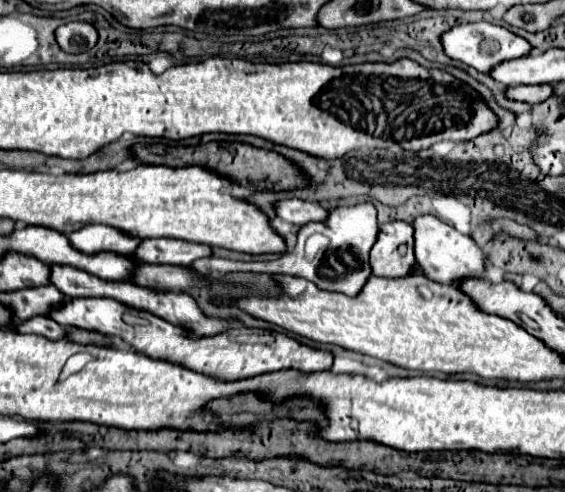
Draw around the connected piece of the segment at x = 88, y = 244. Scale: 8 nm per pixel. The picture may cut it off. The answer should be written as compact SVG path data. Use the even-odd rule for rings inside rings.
M86 225L83 231L71 233L69 239L71 247L83 251L85 255L97 255L99 251L117 251L119 255L127 255L133 253L141 241L106 225Z

